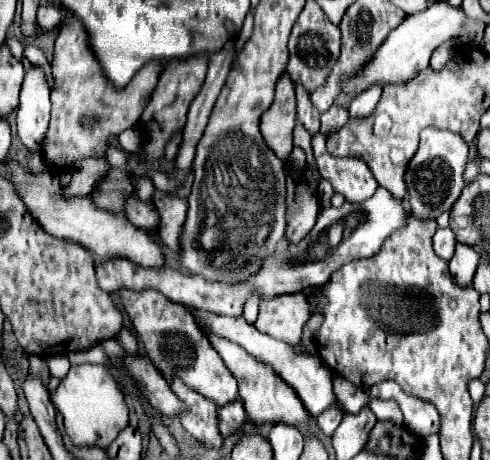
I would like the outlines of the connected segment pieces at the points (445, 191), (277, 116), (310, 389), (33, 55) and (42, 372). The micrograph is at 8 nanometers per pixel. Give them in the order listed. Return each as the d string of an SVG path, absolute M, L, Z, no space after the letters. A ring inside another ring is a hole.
M426 128L424 132L420 132L420 148L416 156L410 160L408 172L406 172L408 196L416 218L436 220L442 212L454 206L456 198L466 186L462 178L466 170L466 162L468 162L468 144L460 136L448 130L436 130L436 128Z
M282 74L276 84L276 98L260 118L262 138L280 160L290 158L294 124L296 124L294 82L290 80L288 74Z
M192 308L190 310L192 316L196 316L196 320L206 326L208 330L212 330L214 334L218 336L224 336L236 344L240 344L244 350L248 350L254 358L258 358L260 362L272 366L294 390L296 390L296 396L300 398L300 402L304 402L304 408L312 414L312 416L318 416L322 414L328 406L340 406L340 410L346 414L344 406L340 404L340 400L336 398L334 390L332 390L332 372L330 368L324 364L324 360L320 356L300 356L296 354L286 342L280 342L276 338L268 338L268 334L260 334L256 330L256 326L248 324L244 318L230 318L230 316L218 316L218 314L212 314L212 312L206 312L206 310L196 310Z
M26 44L24 46L24 54L31 64L41 68L45 72L48 86L52 90L55 87L55 84L52 75L50 74L51 65L47 61L44 53L38 47L31 44Z
M30 356L30 372L32 374L38 374L44 384L48 384L48 378L50 378L50 372L48 372L48 366L46 366L46 360L42 356Z

